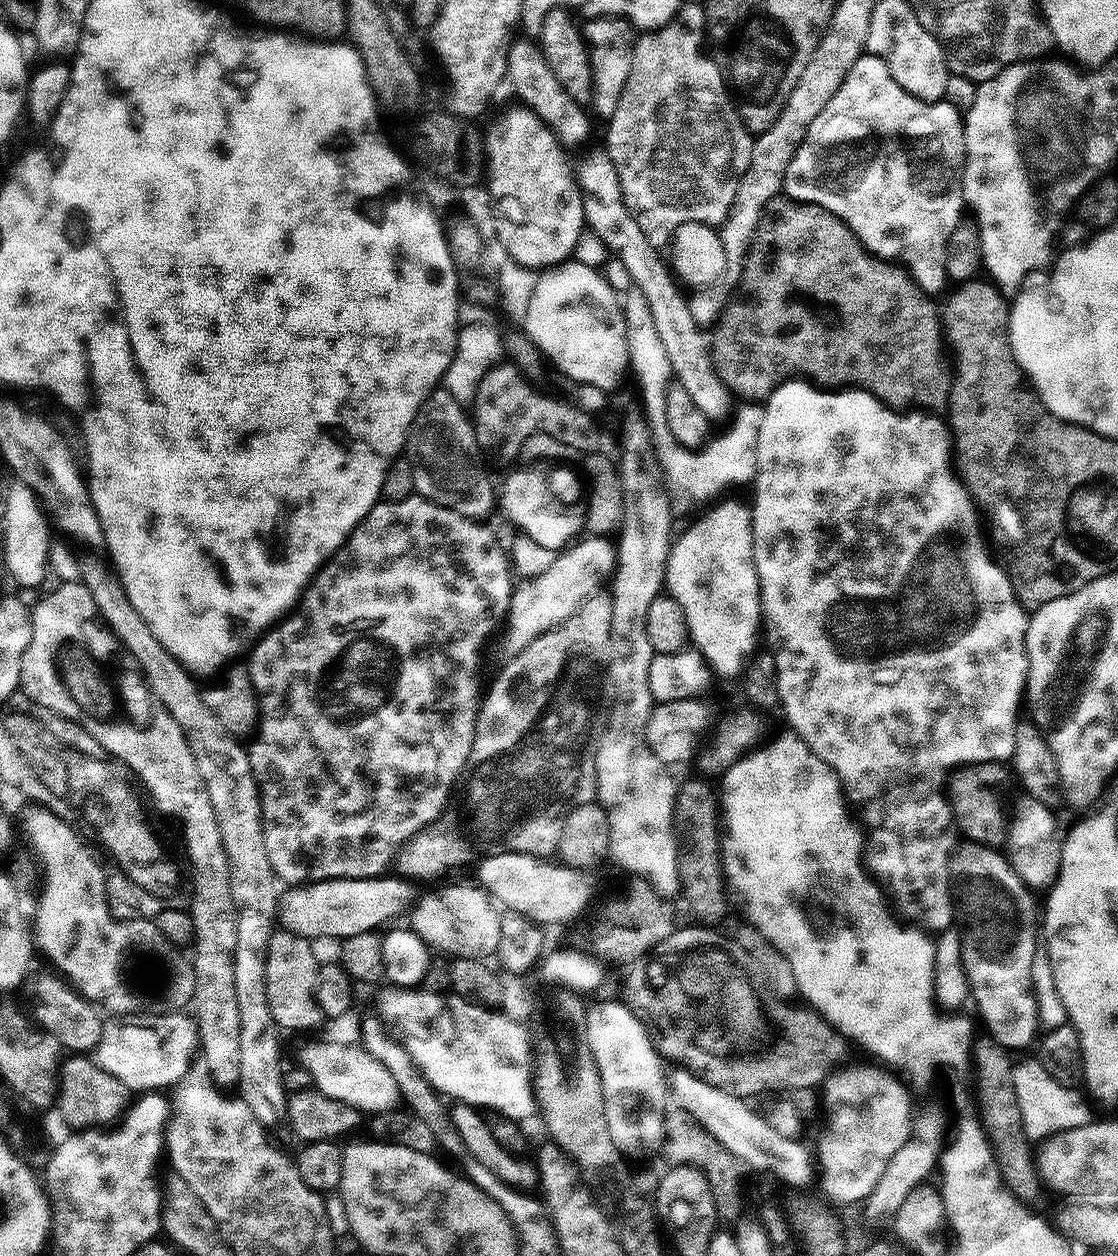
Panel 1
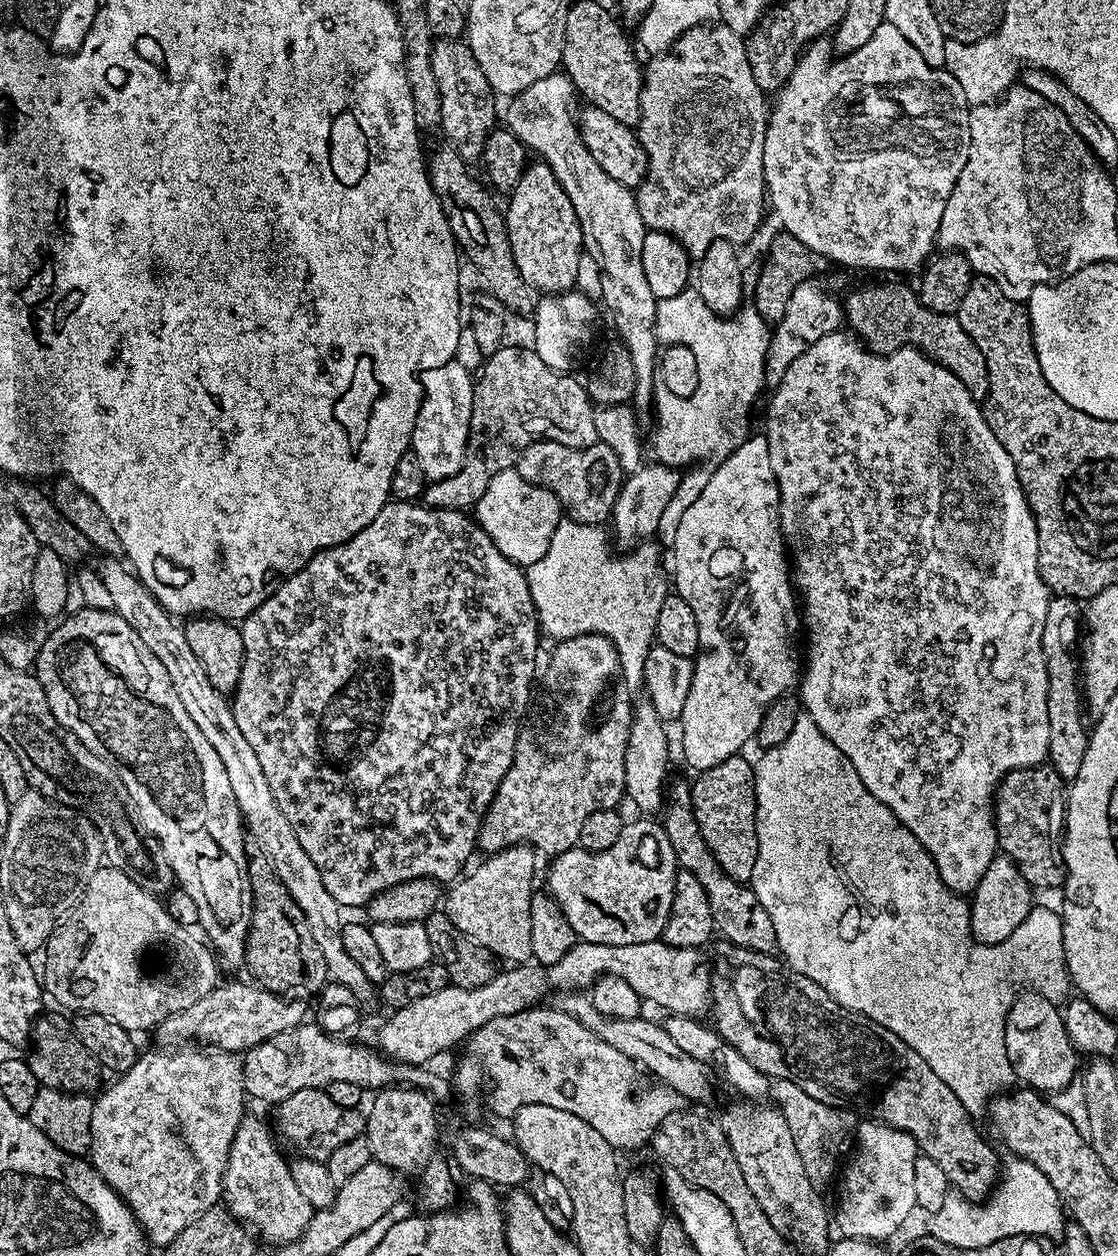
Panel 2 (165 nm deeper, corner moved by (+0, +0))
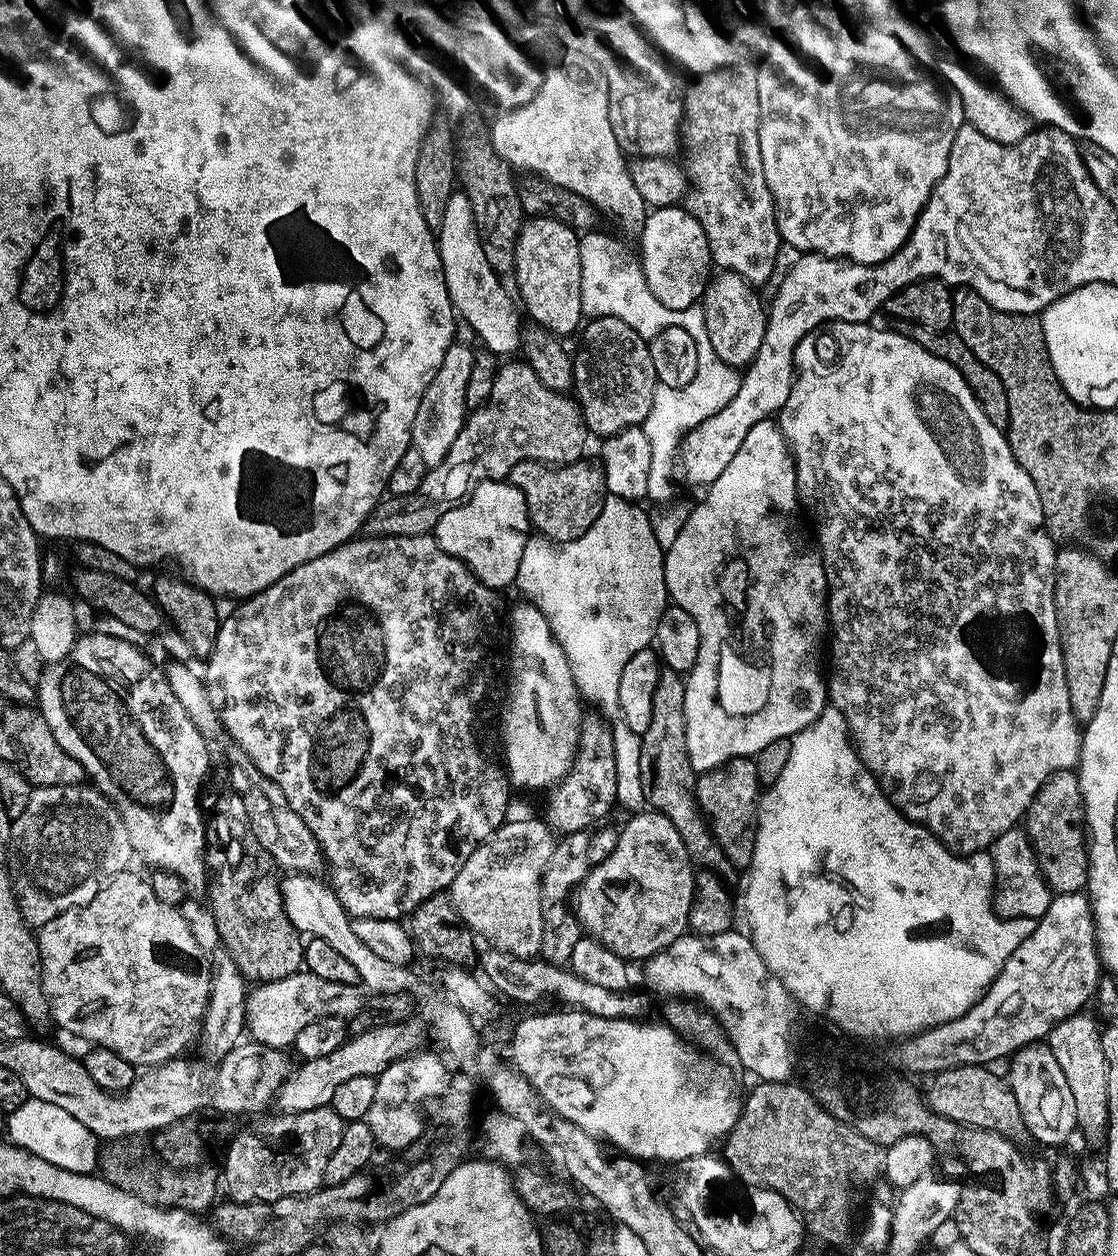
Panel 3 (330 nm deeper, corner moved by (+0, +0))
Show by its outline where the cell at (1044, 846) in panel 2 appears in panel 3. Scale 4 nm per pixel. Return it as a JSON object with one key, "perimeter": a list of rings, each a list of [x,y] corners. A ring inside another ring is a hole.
{"perimeter":[[[1075,771],[1056,772],[1040,787],[1038,794],[1030,802],[1024,813],[1022,828],[1027,832],[1033,850],[1036,852],[1037,864],[1045,882],[1053,893],[1084,892],[1088,886],[1088,841],[1084,822],[1084,799],[1080,789],[1080,778]]]}

